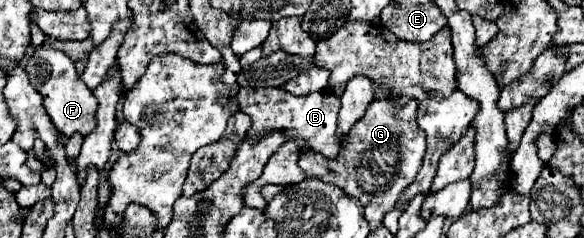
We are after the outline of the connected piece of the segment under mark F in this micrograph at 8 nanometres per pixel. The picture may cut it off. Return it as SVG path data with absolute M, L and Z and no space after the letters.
M43 42L33 50L33 54L27 58L25 72L29 74L29 82L33 88L43 96L43 106L61 134L71 136L73 132L81 132L83 136L89 134L95 128L95 108L97 108L97 98L93 92L81 82L81 76L75 70L75 62L71 60L69 54L49 46Z

